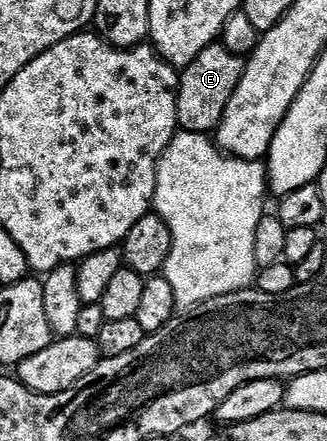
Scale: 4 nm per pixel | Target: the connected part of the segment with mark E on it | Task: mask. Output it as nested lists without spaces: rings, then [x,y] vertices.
[[[221,44],[204,48],[192,64],[181,71],[178,79],[178,124],[188,132],[209,135],[217,131],[224,108],[236,92],[236,84],[240,84],[240,76],[246,67],[245,61],[239,55],[228,52]]]

